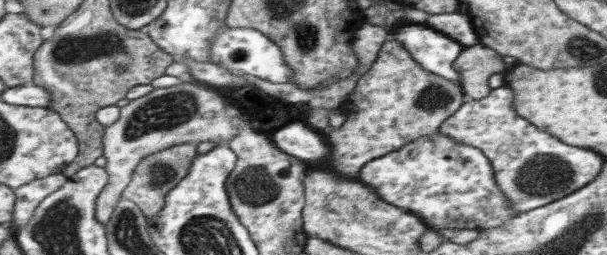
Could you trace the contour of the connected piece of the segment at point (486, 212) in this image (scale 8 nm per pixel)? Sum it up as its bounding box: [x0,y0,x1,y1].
[357,132,517,231]

